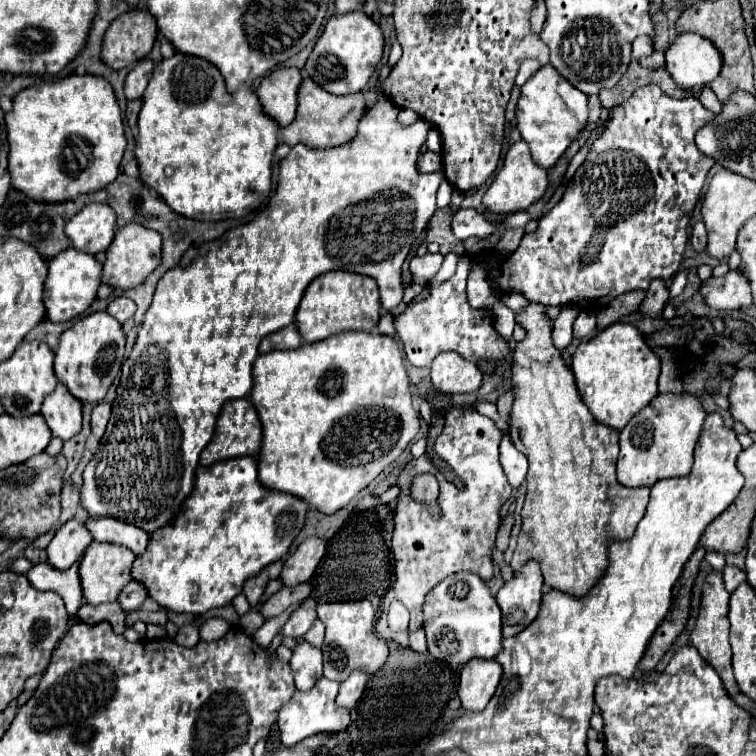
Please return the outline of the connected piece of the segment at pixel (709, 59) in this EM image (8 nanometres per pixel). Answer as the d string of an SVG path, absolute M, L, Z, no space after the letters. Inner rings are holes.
M695 32L679 34L665 52L667 70L673 80L683 88L693 88L711 82L719 76L721 54L707 42L707 38Z

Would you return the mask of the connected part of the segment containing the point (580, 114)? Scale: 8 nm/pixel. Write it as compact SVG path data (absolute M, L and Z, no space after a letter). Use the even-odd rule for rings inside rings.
M545 64L521 86L517 102L517 128L531 148L535 164L543 168L551 168L587 124L587 94L567 80L563 80L563 94L559 94L559 82L561 74L551 64Z

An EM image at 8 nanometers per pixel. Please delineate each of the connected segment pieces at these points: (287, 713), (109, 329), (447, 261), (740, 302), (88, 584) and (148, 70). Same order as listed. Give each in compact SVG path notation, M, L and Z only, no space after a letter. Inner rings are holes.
M321 676L317 680L317 684L309 692L295 690L291 700L281 706L279 716L277 716L277 724L279 724L279 730L281 730L283 746L295 746L297 742L301 742L303 738L311 736L311 734L345 730L349 726L349 710L337 708L337 704L335 704L337 694L339 694L339 682L327 680L325 676Z
M95 312L81 318L69 330L61 334L59 348L55 352L55 374L61 384L79 400L97 404L105 398L109 386L121 370L125 358L125 336L121 324L107 312Z
M450 252L446 254L444 256L444 261L442 263L442 266L438 274L431 281L431 285L432 286L439 285L440 283L451 278L451 276L453 276L453 274L455 274L456 272L458 261L459 257L455 253Z
M729 270L725 278L711 276L709 280L701 282L699 294L705 298L705 304L715 310L737 310L753 304L747 278L743 278L739 270Z
M93 540L87 546L83 560L79 564L81 590L83 590L83 598L87 600L87 604L99 606L99 604L107 604L107 602L117 602L117 596L123 590L123 586L127 586L131 582L131 562L133 560L135 560L135 554L129 548Z
M145 58L145 60L137 62L137 66L127 74L127 80L125 80L125 98L127 100L135 100L135 98L143 96L147 82L151 80L153 68L155 68L155 62Z

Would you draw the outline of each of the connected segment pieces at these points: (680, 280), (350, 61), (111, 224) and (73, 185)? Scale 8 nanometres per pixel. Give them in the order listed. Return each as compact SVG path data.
M687 270L679 272L679 274L673 278L673 284L671 284L671 288L669 288L669 296L671 296L671 298L675 298L675 296L679 296L679 294L683 292L685 280L687 280Z
M361 10L347 12L341 16L331 16L327 20L323 34L315 42L313 52L307 58L305 72L311 80L315 80L323 90L331 94L355 94L367 86L381 56L383 56L381 28Z
M93 202L67 222L65 234L73 248L85 254L105 252L115 236L115 220L117 218L111 206Z
M67 76L57 82L43 82L21 90L13 100L13 110L5 114L9 140L9 174L11 186L35 202L67 202L105 188L117 178L123 150L121 110L111 84L101 76Z

